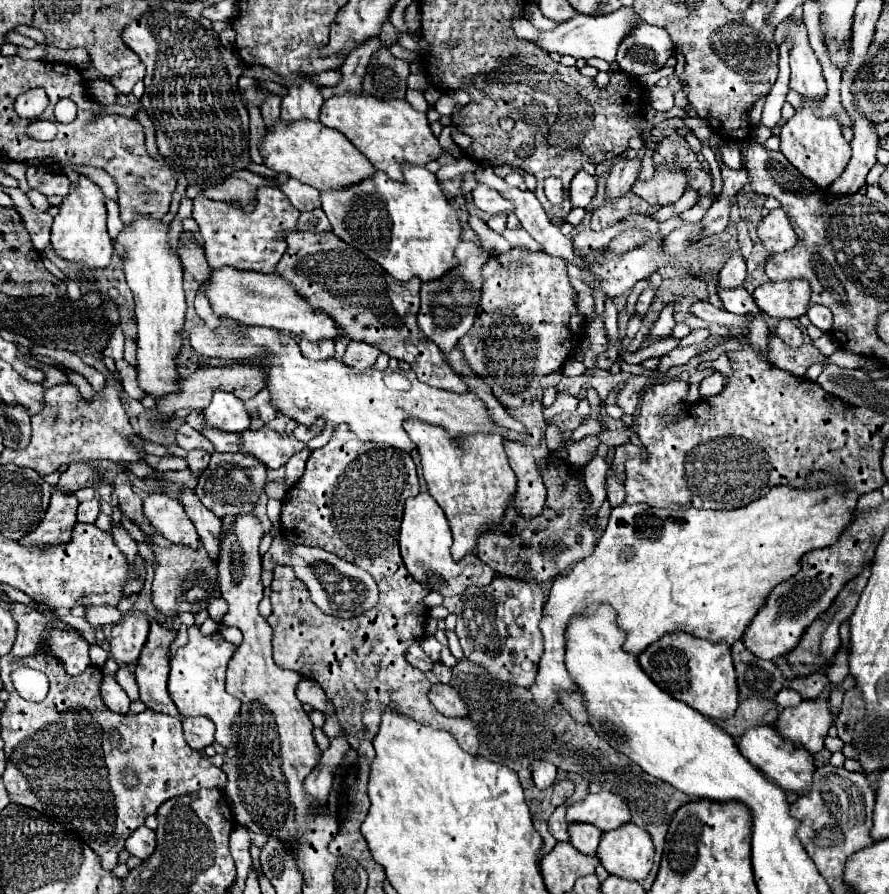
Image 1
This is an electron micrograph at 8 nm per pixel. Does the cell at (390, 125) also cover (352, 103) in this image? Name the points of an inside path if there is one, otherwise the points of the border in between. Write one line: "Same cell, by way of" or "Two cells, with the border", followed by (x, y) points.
Same cell, by way of (394, 116)

